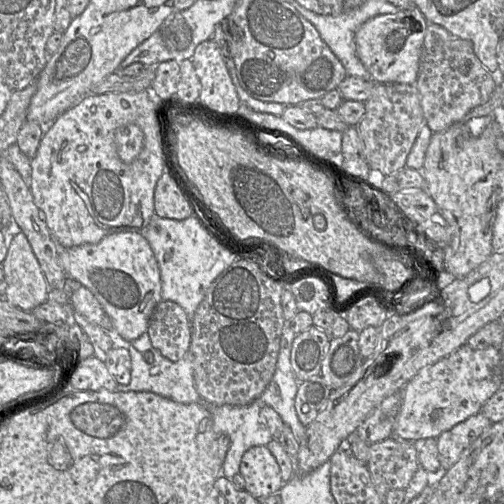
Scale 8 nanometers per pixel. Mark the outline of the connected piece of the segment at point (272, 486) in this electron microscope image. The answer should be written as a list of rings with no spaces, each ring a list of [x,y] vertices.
[[[254,446],[243,454],[239,474],[244,478],[245,491],[256,499],[279,493],[284,485],[279,465],[266,446]]]

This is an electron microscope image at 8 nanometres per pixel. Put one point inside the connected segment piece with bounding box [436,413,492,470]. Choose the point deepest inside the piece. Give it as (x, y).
(450, 444)

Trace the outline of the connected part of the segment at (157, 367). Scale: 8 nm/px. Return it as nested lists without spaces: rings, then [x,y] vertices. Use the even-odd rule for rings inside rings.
[[[107,329],[113,341],[114,348],[126,348],[131,358],[131,380],[128,385],[118,384],[117,392],[152,392],[171,399],[175,402],[189,404],[204,404],[205,401],[198,394],[193,377],[193,356],[188,351],[187,354],[179,361],[172,362],[165,358],[161,353],[152,346],[148,333],[142,334],[136,340],[128,342],[124,340],[114,329]],[[144,352],[151,352],[154,360],[148,363],[143,356]]]

